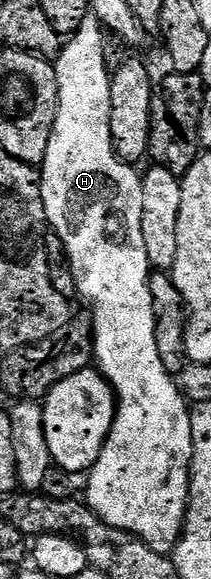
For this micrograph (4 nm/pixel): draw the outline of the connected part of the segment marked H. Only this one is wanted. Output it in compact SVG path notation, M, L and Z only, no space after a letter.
M88 17L85 21L82 22L80 25L80 29L76 32L74 32L73 35L69 36L65 40L64 46L62 48L62 52L59 53L57 60L56 60L56 66L58 68L58 112L56 113L56 119L54 120L54 128L52 129L52 137L48 141L48 153L44 157L44 161L42 164L40 164L40 178L42 180L42 196L44 197L44 209L46 210L46 221L49 227L49 230L51 232L54 231L56 234L58 234L57 242L60 244L63 251L66 252L66 262L70 264L70 272L74 275L74 280L76 281L76 285L78 286L78 295L81 296L81 298L86 298L88 302L90 302L90 307L88 307L89 314L93 315L94 317L94 359L96 360L96 367L97 370L101 371L102 376L105 377L110 383L110 386L114 388L114 394L116 396L116 410L114 412L114 424L112 425L112 429L108 433L108 437L106 438L106 443L102 447L102 452L100 453L100 457L96 462L94 462L93 467L90 468L88 472L88 478L90 478L90 484L85 484L84 487L84 502L87 507L90 507L98 514L99 517L102 518L102 520L107 523L108 525L112 525L116 529L120 529L121 531L129 531L131 535L137 535L141 538L143 543L146 543L151 547L153 551L156 553L160 553L161 555L170 555L171 552L173 552L174 544L178 542L178 539L182 535L182 528L186 522L186 508L190 502L190 462L192 461L192 457L194 456L194 446L192 445L192 421L190 420L192 411L191 408L188 406L188 400L185 395L182 394L175 376L171 375L169 371L166 371L164 369L164 361L160 361L160 353L156 353L156 333L154 332L154 306L152 305L152 293L150 292L150 276L152 274L152 268L150 265L150 262L148 261L148 253L144 249L144 229L142 228L142 218L144 217L144 189L142 188L142 175L139 174L131 164L122 162L121 159L119 159L118 154L114 151L114 142L112 141L112 133L110 132L110 76L111 72L108 70L106 71L106 43L104 40L102 40L102 35L104 36L104 28L101 23L98 22L97 19L93 17Z

